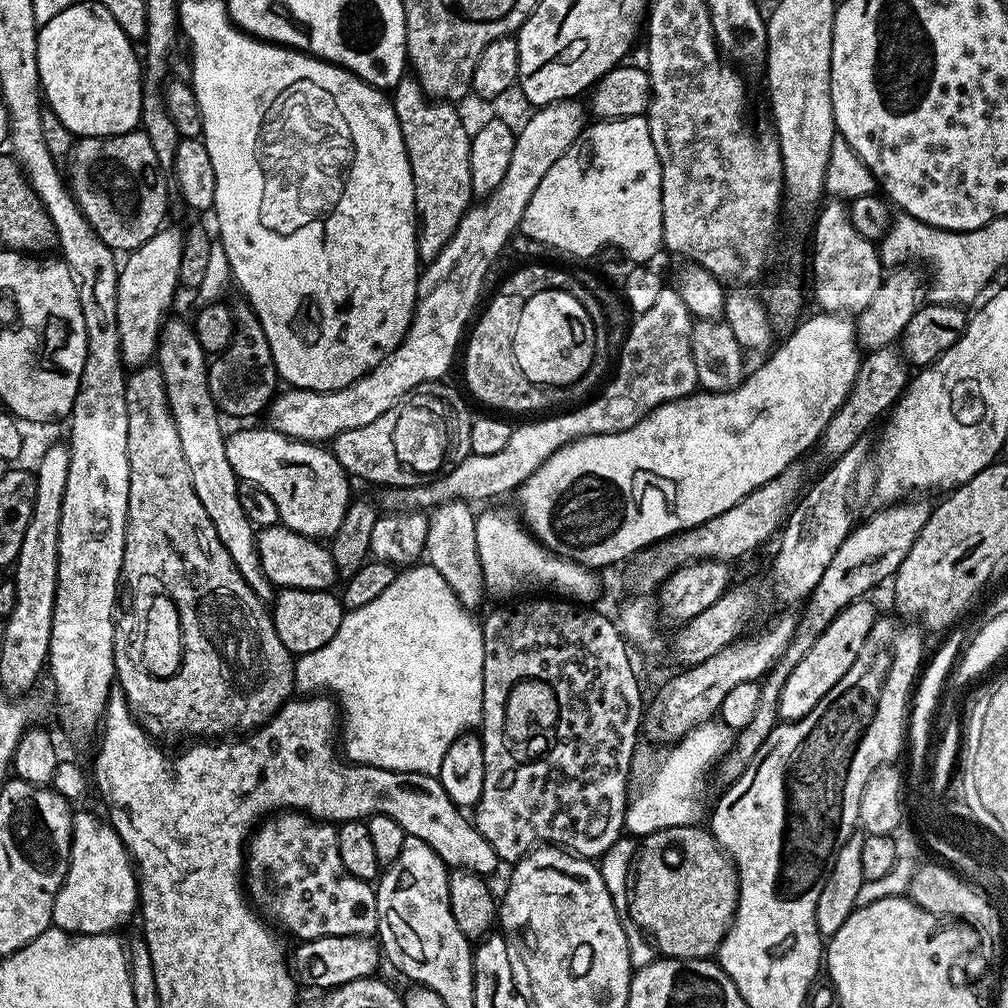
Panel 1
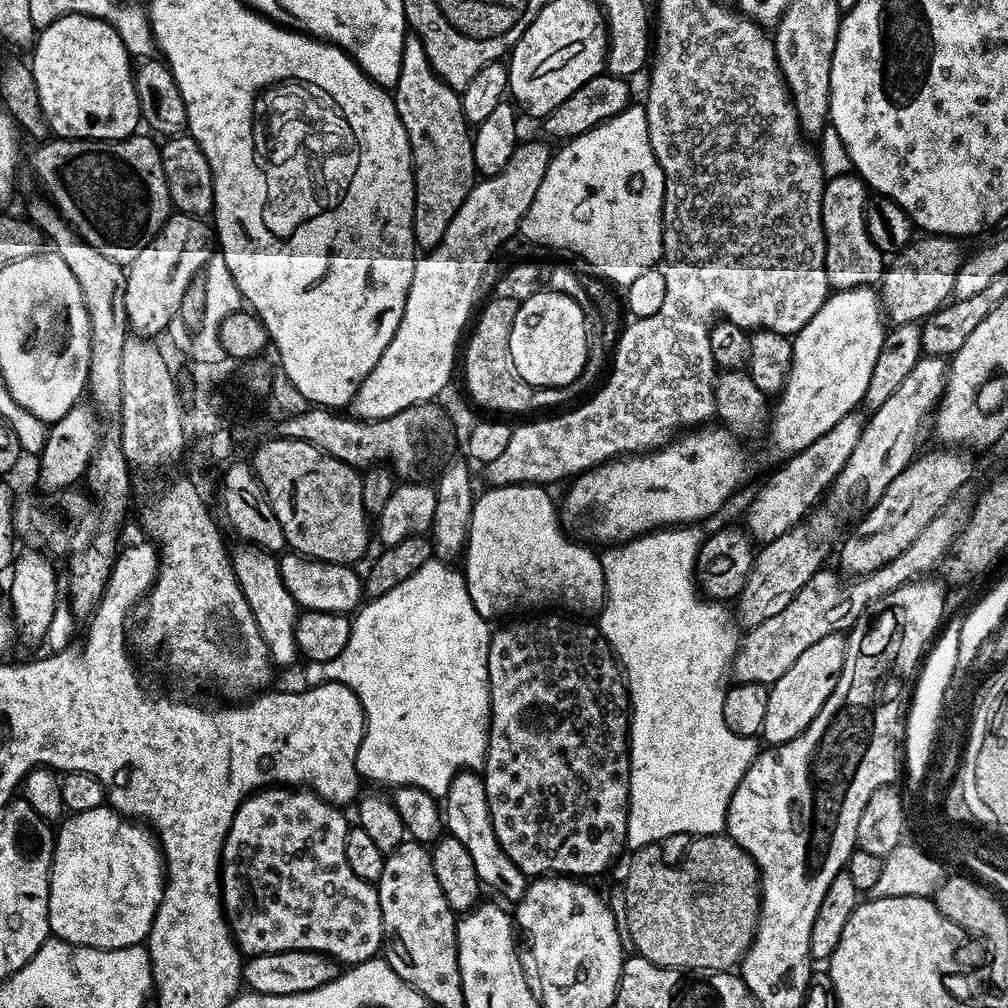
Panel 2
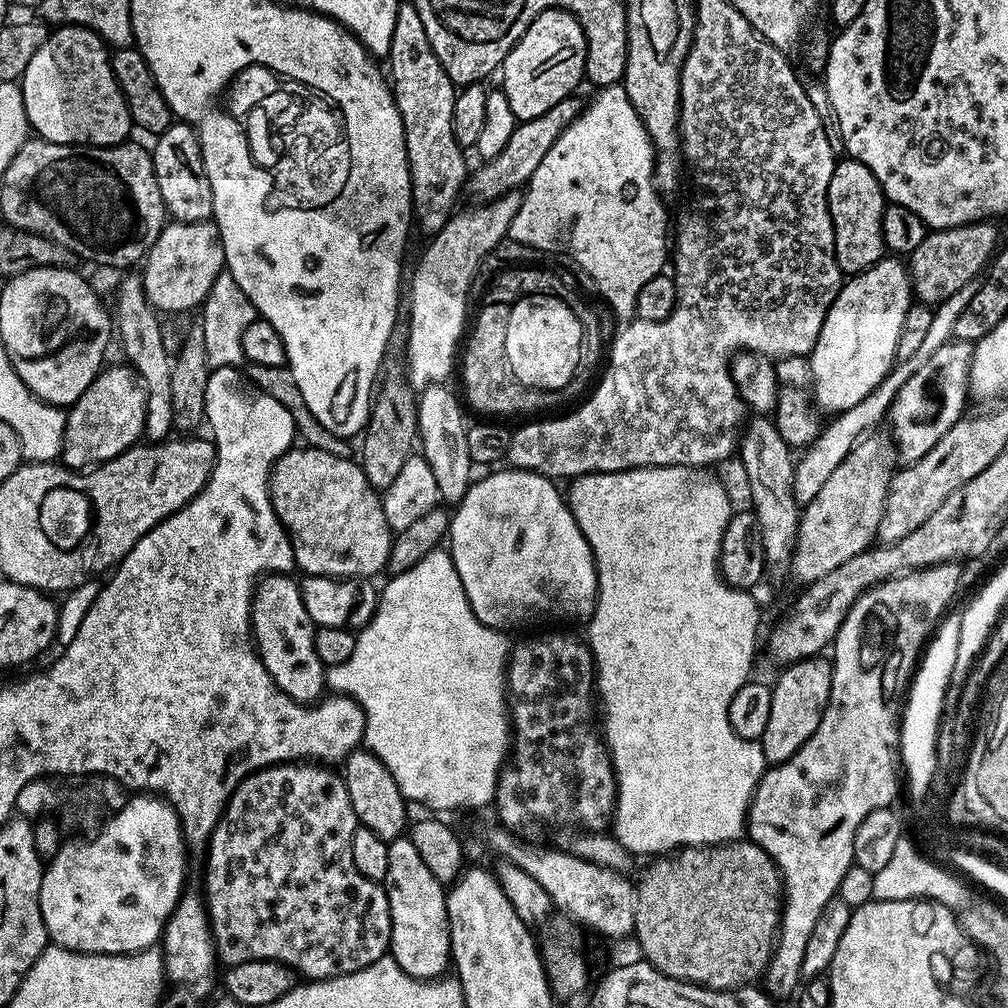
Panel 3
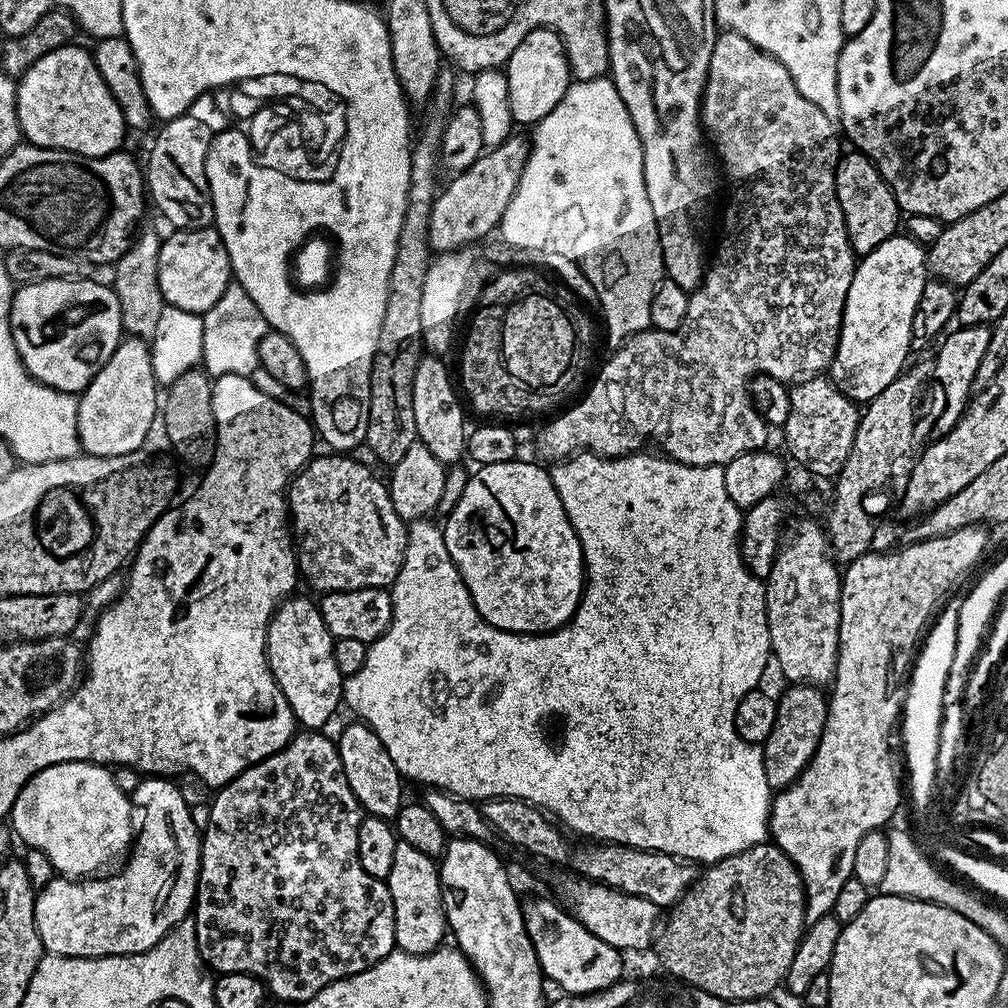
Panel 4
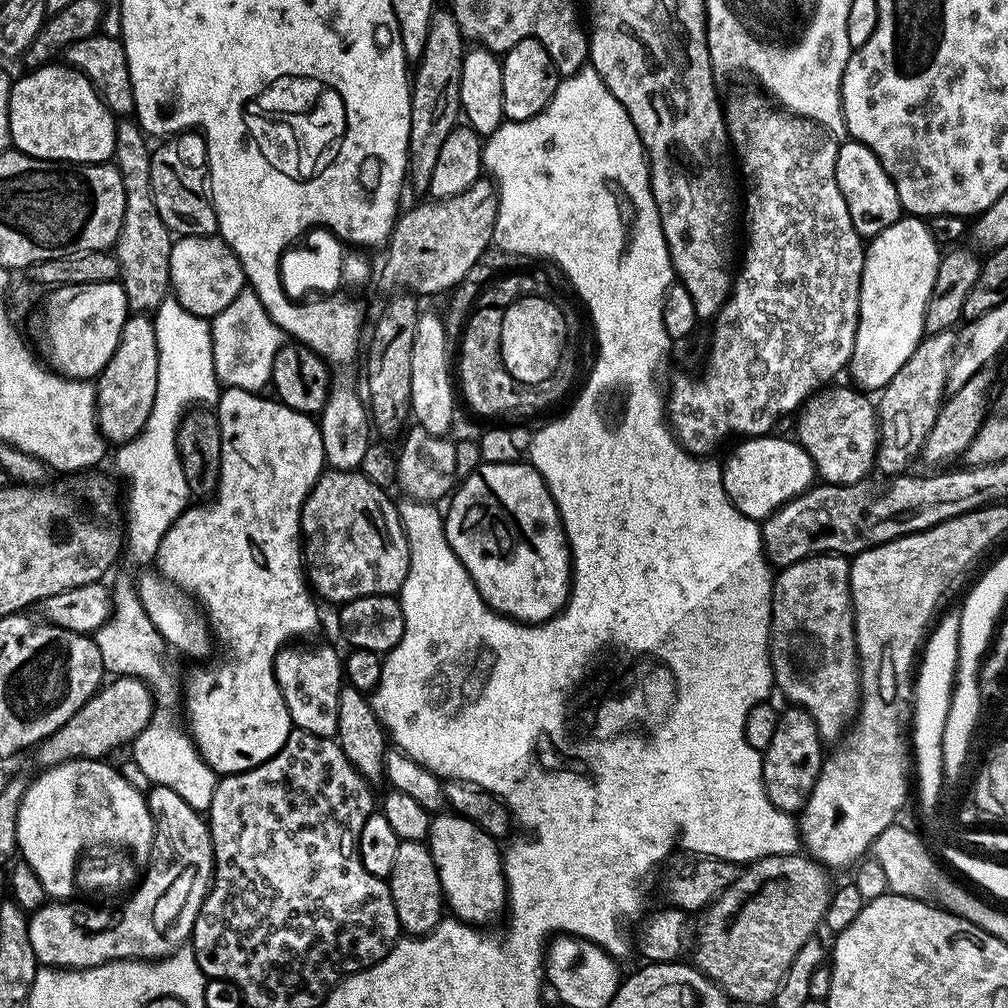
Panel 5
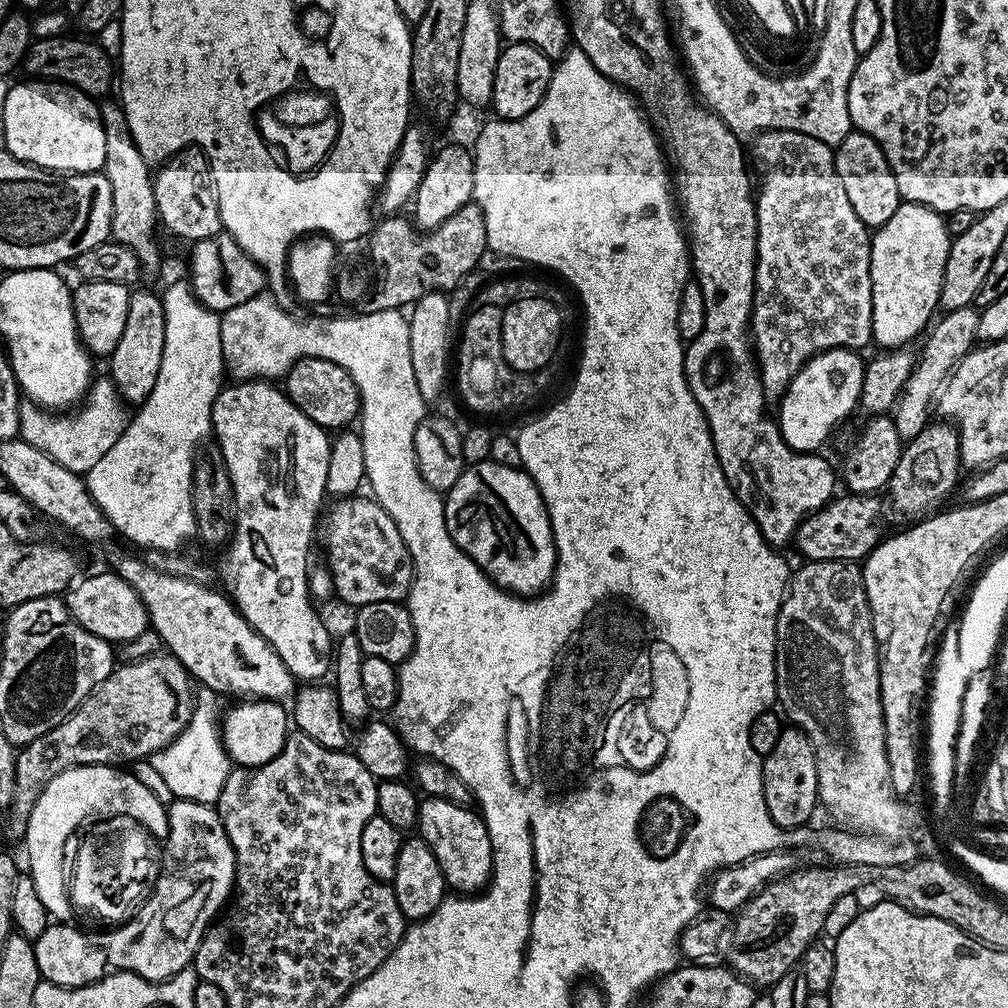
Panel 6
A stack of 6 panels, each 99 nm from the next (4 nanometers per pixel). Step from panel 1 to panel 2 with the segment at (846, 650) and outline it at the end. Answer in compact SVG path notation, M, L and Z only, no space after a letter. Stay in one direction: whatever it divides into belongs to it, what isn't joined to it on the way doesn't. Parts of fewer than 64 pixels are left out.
M839 632L826 638L818 638L818 642L809 646L800 655L798 662L794 662L794 666L790 666L790 670L782 674L782 678L770 685L766 702L766 722L762 733L765 745L790 742L798 738L798 734L802 734L802 730L806 730L810 722L814 722L818 710L822 710L826 698L830 698L834 686L838 686L838 678L846 662L847 645L847 639Z

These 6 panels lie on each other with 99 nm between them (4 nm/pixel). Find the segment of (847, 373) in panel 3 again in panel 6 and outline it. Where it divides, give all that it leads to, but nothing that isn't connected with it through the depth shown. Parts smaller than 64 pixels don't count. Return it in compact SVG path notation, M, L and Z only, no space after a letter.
M901 202L894 218L890 218L890 222L886 222L881 228L871 233L872 338L877 345L880 343L881 349L911 345L913 343L911 340L916 335L919 337L929 327L933 319L932 311L937 311L940 303L942 270L946 270L946 258L948 257L950 235L945 221L945 217L935 212L933 208Z

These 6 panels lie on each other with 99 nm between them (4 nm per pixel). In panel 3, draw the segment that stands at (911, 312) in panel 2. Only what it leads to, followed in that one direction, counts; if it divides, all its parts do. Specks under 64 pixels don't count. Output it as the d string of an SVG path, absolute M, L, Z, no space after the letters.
M985 218L972 224L941 228L927 233L906 260L908 275L912 277L912 290L919 303L929 306L940 304L950 298L950 294L958 294L962 286L973 283L977 279L975 276L979 277L985 271L1001 239L999 230L992 224L995 223Z

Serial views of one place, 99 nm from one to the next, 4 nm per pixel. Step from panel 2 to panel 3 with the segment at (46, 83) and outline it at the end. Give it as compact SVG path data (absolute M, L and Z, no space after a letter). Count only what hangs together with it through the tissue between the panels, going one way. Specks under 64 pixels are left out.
M66 24L49 31L48 40L38 46L38 54L30 58L20 84L24 96L28 127L39 139L55 144L82 144L85 146L111 146L123 144L129 139L128 131L134 125L128 113L128 103L114 78L109 45L97 32Z

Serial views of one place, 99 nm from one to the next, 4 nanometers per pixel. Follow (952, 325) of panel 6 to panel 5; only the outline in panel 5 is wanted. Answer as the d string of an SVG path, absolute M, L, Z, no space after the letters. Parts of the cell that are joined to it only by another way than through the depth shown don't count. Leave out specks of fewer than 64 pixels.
M955 331L925 336L914 350L914 354L906 358L906 366L902 366L902 370L898 370L898 374L894 374L892 381L879 393L880 445L876 447L875 467L881 468L888 478L895 478L911 469L908 467L911 466L912 459L915 461L919 457L922 446L926 442L926 434L930 434L930 426L934 426L934 418L938 418L938 410L946 396L952 358L956 355L956 337Z

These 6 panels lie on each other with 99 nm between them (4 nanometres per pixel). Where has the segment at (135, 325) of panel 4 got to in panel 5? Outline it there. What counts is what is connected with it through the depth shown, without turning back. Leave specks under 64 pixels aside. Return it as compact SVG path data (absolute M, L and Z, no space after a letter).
M117 119L112 160L122 174L122 186L126 194L126 214L122 218L122 230L114 245L120 263L118 283L124 288L129 313L152 314L170 296L170 250L174 236L154 206L154 194L150 186L152 148L149 137L135 119Z

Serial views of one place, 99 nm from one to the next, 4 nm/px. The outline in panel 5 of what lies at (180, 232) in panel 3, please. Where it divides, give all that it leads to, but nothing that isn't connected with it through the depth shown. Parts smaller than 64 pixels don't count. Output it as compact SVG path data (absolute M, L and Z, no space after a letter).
M182 236L173 239L170 250L170 292L179 304L190 314L211 318L216 316L240 292L245 291L246 281L242 262L234 254L230 245L214 236Z

